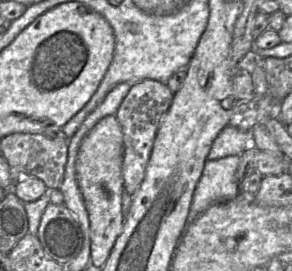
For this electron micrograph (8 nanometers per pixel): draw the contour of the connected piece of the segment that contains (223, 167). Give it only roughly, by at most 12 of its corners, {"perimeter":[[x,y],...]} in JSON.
{"perimeter":[[240,157],[206,160],[187,226],[211,205],[239,192]]}

